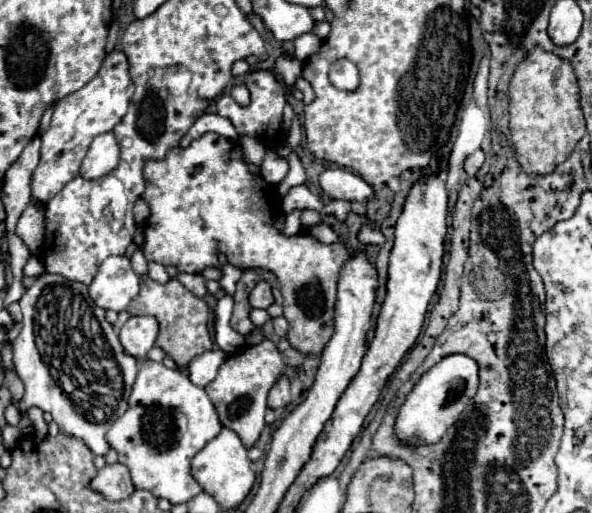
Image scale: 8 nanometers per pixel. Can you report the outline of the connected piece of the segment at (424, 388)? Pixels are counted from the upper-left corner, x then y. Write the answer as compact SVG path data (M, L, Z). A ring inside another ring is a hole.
M451 355L441 363L431 367L415 385L415 389L407 395L405 403L399 407L395 419L395 437L401 445L433 445L437 443L445 431L457 421L467 403L475 397L479 367L471 357Z

